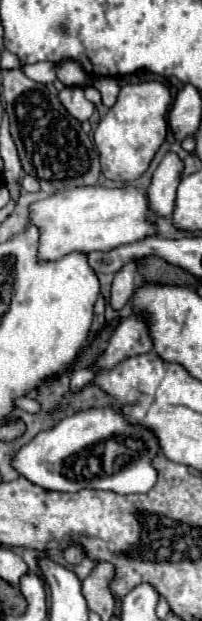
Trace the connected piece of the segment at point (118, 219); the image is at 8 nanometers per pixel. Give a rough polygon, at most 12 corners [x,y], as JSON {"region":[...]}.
{"region":[[78,186],[30,206],[38,254],[154,236],[136,186]]}

